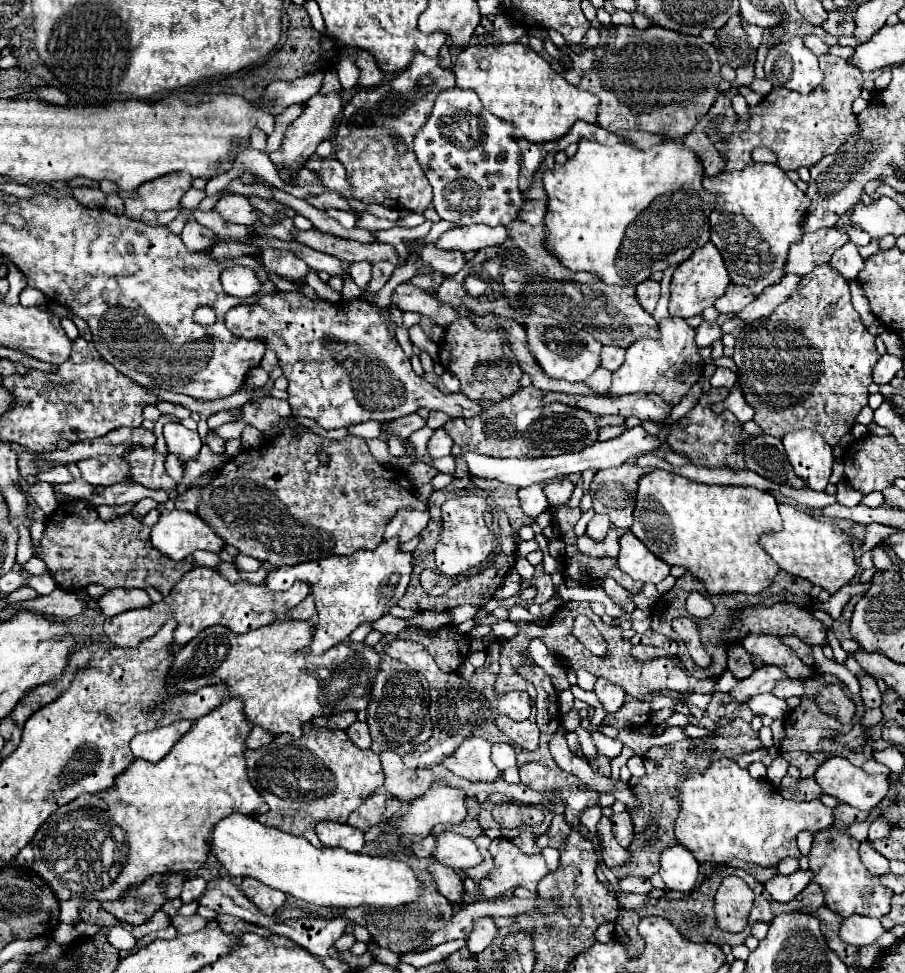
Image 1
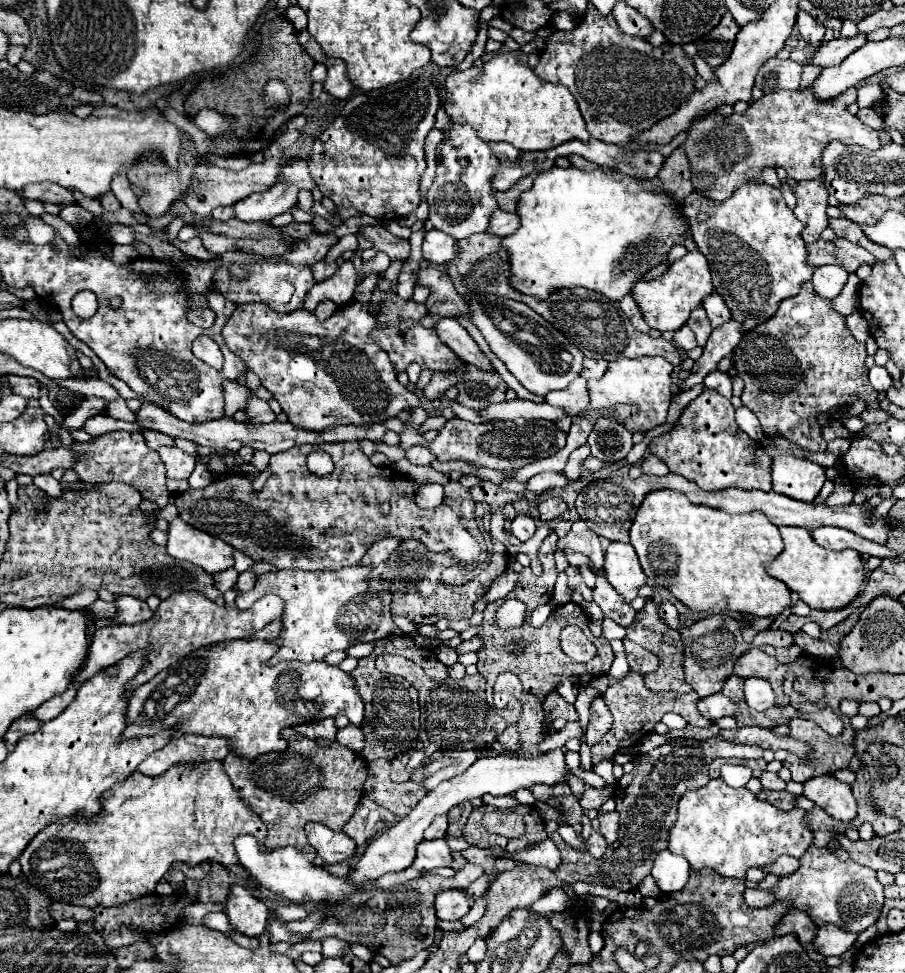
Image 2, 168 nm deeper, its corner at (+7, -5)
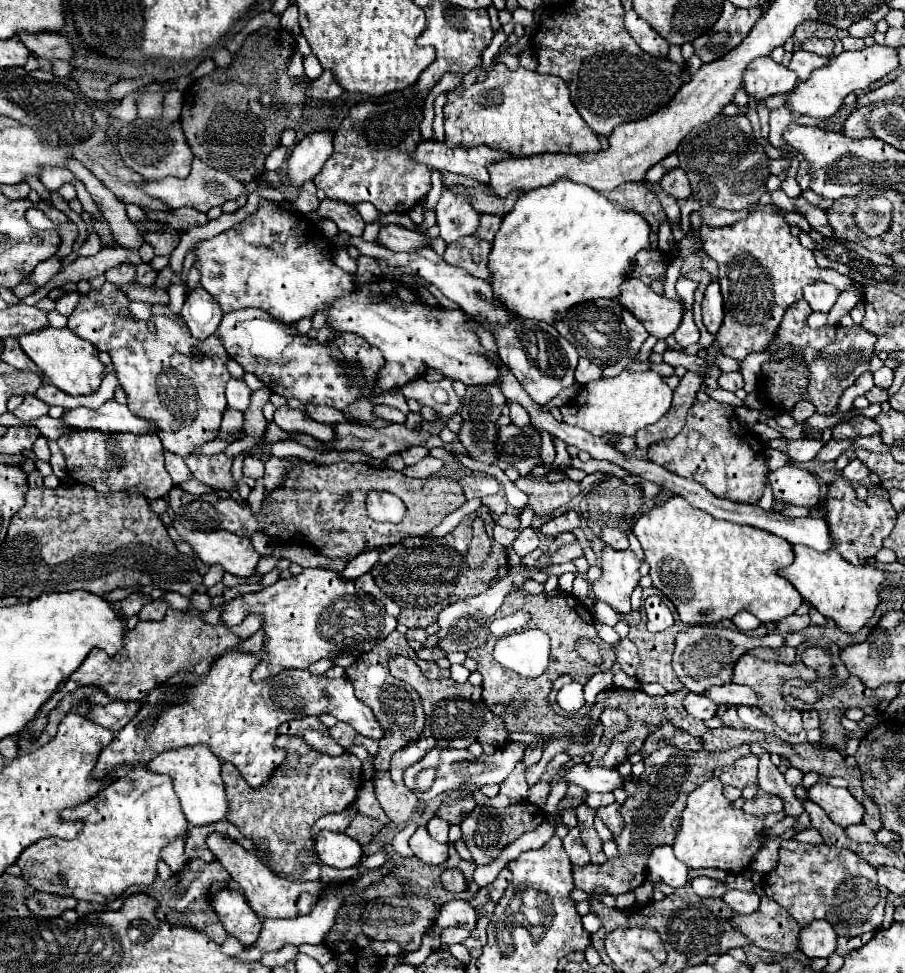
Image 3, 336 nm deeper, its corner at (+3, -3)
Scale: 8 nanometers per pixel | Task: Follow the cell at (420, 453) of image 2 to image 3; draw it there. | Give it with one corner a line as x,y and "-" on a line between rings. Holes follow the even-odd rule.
410,447
410,449
402,451
402,459
404,459
406,465
414,465
414,463
418,463
418,461
424,459
426,455
428,455
428,449
424,449
424,447

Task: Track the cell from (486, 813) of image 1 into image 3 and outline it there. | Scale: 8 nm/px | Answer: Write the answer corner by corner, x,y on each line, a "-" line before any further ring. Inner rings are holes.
522,801
516,805
508,805
502,809
496,807
474,807
474,811
470,815
466,815
466,819
462,821
462,841
466,843
472,859
476,865
490,865
494,859
498,859
498,855
510,845
514,843
522,833
536,829
542,823
544,815
540,809
536,809
536,805

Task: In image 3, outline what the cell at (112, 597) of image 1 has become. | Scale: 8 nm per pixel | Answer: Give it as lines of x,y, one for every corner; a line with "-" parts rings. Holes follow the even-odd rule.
156,599
156,601
148,603
148,605
144,605
144,609
138,613
138,617
140,617
140,621
158,621
158,619
164,619
168,607
170,605
166,601

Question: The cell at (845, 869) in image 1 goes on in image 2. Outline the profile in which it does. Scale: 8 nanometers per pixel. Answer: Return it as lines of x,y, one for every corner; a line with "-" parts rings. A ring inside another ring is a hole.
810,845
804,857
800,857
800,869
790,877
782,877
774,887
776,901
792,901
798,909
804,909
816,925
838,925
854,933
862,933
880,917
884,905
882,883
876,879
876,871
854,863
852,859
840,861
830,847

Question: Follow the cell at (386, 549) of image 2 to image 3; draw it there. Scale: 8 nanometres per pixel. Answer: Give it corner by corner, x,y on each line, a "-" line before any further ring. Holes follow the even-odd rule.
372,549
372,551
366,551
366,553
356,555
356,559
352,559
352,561
346,565
346,569
342,571
342,579
354,581
354,579
358,579
360,575
368,573
368,571
372,569
372,565
378,561
378,555
380,555
378,549

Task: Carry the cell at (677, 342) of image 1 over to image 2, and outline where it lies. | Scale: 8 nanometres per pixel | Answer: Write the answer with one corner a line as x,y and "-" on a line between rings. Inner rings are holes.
640,357
640,359
618,359
612,361
608,371
598,381
588,381
590,391
590,411
584,415
590,421
596,421
598,415
594,411
606,411
616,403
638,403
640,413
630,421
634,431
650,431
656,425
666,421
666,413
672,401
672,373
674,365
664,357

